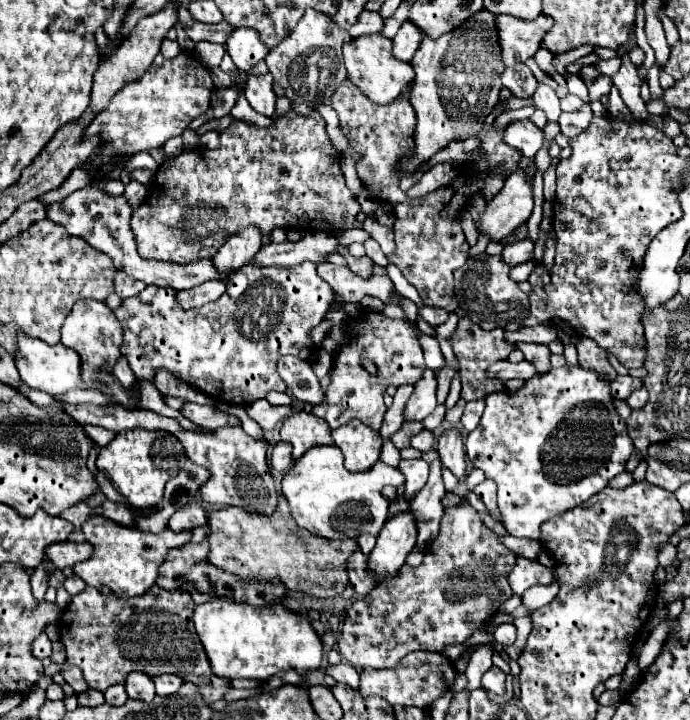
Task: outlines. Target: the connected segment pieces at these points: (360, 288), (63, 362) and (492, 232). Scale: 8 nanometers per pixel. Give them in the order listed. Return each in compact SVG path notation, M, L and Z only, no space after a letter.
M319 263L317 265L319 277L323 277L343 299L344 305L333 303L330 309L343 310L347 303L359 303L363 297L373 295L379 297L383 303L389 301L393 283L389 277L381 279L365 279L353 273L347 265L331 265L331 263Z
M19 335L19 349L17 349L15 365L19 369L23 383L27 383L31 389L45 391L49 395L63 395L71 389L79 389L79 383L81 383L81 359L73 349L65 347L63 343L51 347L41 339Z
M529 169L511 173L501 189L487 205L479 233L487 233L493 241L505 239L533 213L533 183Z

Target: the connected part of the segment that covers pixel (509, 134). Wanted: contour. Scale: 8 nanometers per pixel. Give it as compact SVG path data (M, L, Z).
M529 119L509 123L505 131L505 143L519 149L525 157L535 157L535 153L543 147L545 133L543 129L535 127Z

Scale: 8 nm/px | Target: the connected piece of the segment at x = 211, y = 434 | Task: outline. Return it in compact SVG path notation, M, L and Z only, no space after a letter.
M177 423L173 435L183 443L187 457L211 473L209 481L199 489L203 501L215 505L237 505L249 513L271 515L275 511L277 491L265 461L265 451L269 447L265 439L253 439L241 425L225 425L215 431L187 431Z

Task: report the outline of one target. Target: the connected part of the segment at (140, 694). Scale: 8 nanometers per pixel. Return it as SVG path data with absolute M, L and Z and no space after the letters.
M129 673L127 681L125 681L125 687L127 687L127 695L131 699L141 699L141 701L149 703L155 697L153 679L145 673Z

